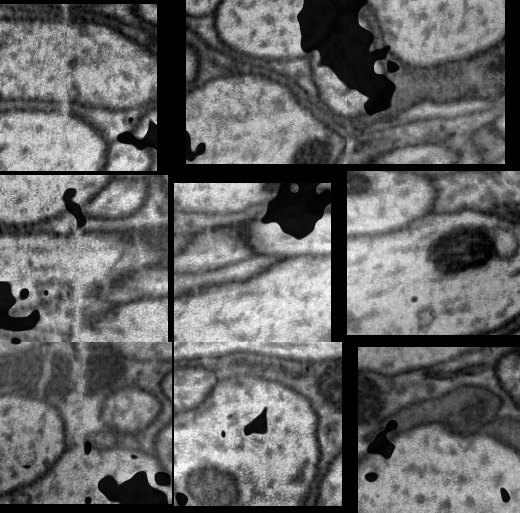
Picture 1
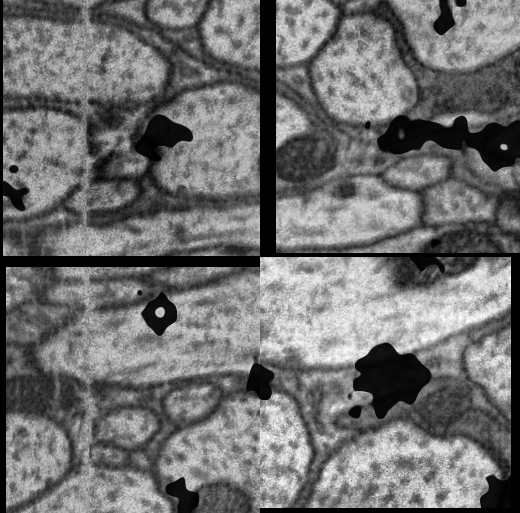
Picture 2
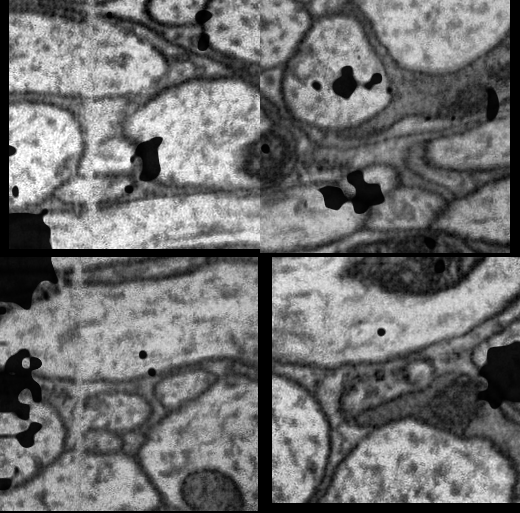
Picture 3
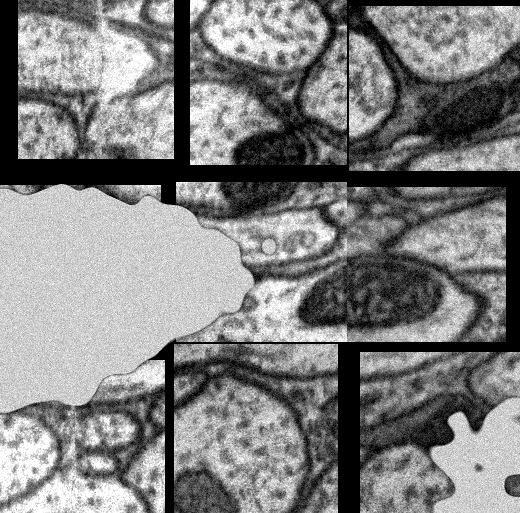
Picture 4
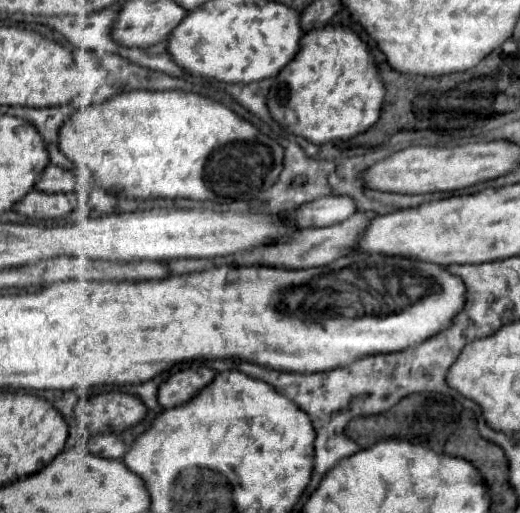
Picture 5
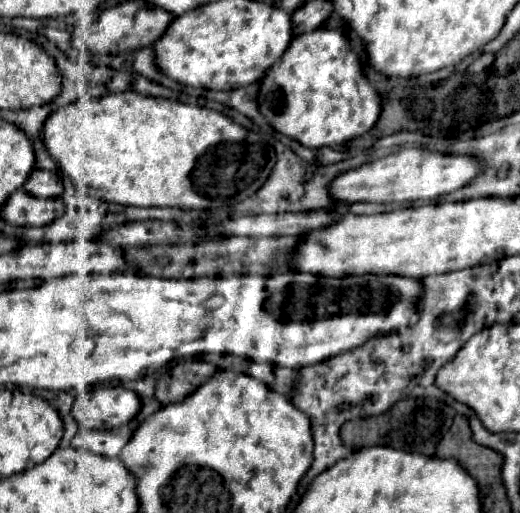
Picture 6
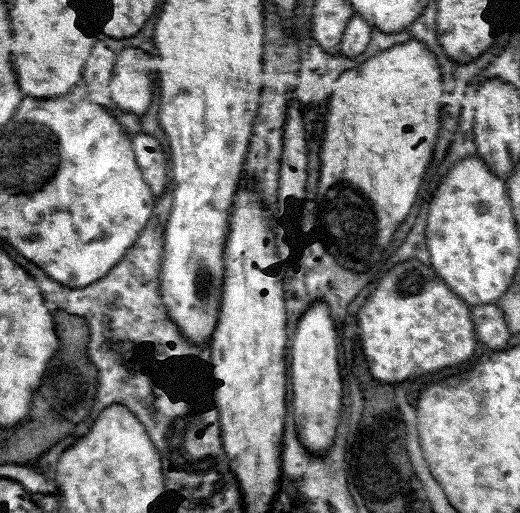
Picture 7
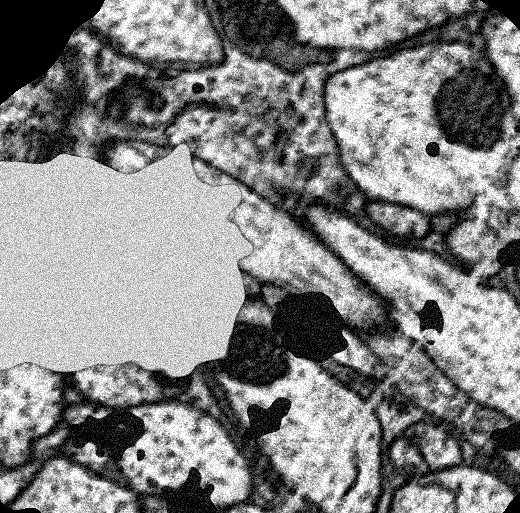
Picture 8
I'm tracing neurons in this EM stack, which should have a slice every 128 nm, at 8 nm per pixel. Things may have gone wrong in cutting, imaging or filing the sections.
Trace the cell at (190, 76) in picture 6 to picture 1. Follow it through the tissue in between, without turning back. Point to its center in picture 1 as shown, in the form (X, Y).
(281, 13)

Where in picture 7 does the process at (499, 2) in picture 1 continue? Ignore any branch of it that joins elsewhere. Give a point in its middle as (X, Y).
(492, 437)

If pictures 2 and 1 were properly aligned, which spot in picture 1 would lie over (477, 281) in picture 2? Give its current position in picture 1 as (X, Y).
(486, 279)

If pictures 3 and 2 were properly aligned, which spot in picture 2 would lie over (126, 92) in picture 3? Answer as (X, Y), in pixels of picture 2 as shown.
(119, 99)

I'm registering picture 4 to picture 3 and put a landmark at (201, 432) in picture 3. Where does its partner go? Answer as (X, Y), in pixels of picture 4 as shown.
(195, 437)

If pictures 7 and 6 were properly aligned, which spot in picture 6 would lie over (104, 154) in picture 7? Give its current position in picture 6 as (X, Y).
(177, 424)

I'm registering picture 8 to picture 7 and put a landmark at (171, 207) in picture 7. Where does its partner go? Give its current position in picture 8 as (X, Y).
(349, 207)

